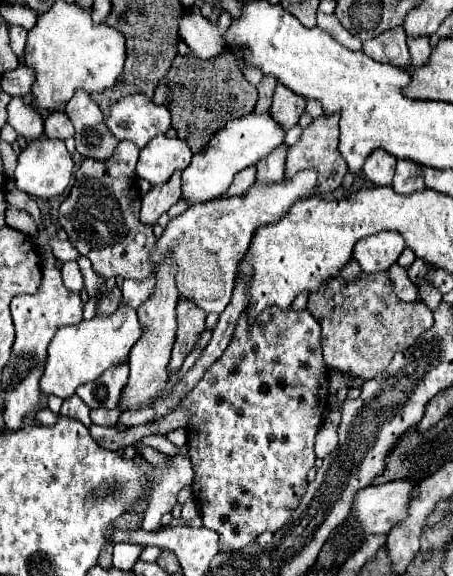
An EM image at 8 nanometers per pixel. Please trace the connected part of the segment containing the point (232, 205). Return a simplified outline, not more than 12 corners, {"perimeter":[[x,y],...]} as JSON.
{"perimeter":[[317,174],[255,182],[195,204],[157,238],[149,280],[125,280],[137,310],[163,260],[183,298],[221,314],[253,232],[313,196]]}

